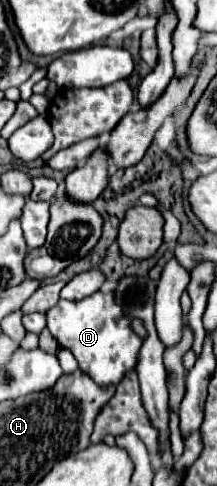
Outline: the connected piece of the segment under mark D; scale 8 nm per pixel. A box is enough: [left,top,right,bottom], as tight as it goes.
[46,292,142,388]

